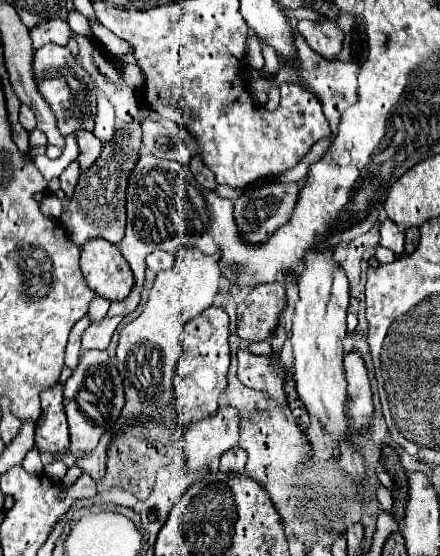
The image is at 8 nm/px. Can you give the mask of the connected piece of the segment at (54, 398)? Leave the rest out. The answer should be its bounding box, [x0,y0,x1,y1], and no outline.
[35,385,69,455]

